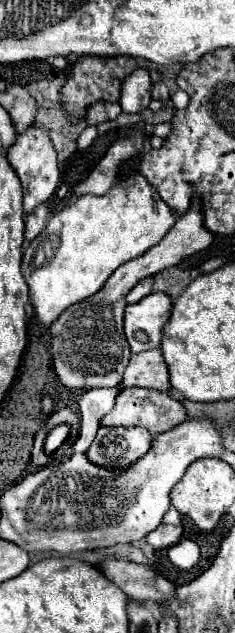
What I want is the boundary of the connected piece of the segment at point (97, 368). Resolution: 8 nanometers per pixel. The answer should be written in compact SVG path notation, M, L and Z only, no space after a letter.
M195 198L191 210L177 220L177 224L167 232L167 236L159 244L149 248L143 256L121 264L99 292L63 310L61 316L51 324L49 332L53 338L53 366L59 380L67 388L89 390L99 386L117 386L121 382L123 370L131 356L131 350L127 348L127 340L123 336L123 308L127 306L125 296L139 280L153 276L155 272L165 270L169 266L177 266L181 260L205 250L213 242L213 234L203 226L199 206L201 200Z

